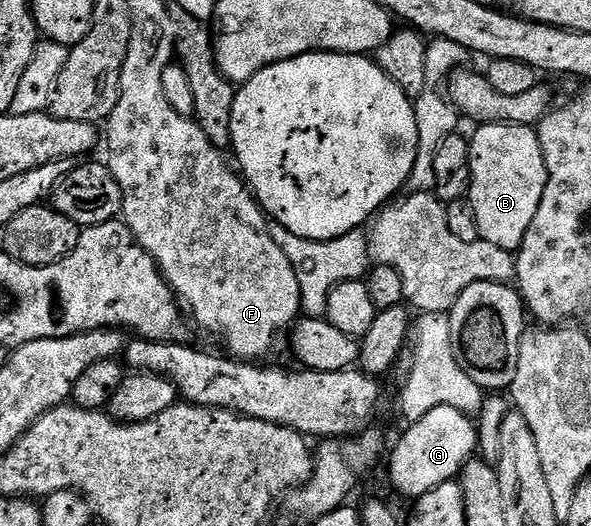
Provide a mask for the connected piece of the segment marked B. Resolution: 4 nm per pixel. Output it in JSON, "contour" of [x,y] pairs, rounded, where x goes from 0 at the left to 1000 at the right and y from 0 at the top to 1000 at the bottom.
{"contour":[[[814,236],[804,249],[805,253],[797,253],[795,259],[799,352],[790,378],[799,390],[802,414],[809,422],[812,454],[829,460],[849,475],[871,481],[890,452],[890,437],[897,437],[897,422],[904,422],[904,407],[910,407],[917,369],[927,352],[917,278],[907,259],[905,241],[892,243],[875,236]]]}

